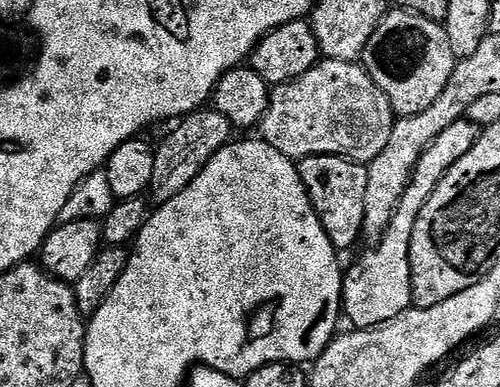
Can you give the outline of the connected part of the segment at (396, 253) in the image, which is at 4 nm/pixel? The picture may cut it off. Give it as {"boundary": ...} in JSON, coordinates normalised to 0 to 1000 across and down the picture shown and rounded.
{"boundary":[[[934,302],[908,313],[852,385],[852,395],[836,416],[820,457],[796,530],[788,540],[788,561],[780,561],[780,581],[748,633],[704,693],[686,703],[688,760],[684,765],[684,814],[704,832],[712,850],[762,845],[766,835],[788,829],[804,806],[826,791],[824,698],[820,695],[820,612],[828,612],[828,581],[836,581],[836,550],[860,519],[860,499],[876,488],[876,468],[908,424],[940,385],[948,385],[952,357],[962,331],[952,328]]]}

